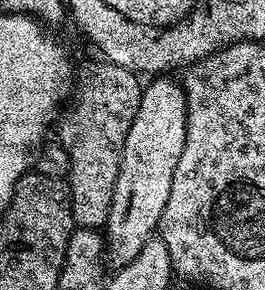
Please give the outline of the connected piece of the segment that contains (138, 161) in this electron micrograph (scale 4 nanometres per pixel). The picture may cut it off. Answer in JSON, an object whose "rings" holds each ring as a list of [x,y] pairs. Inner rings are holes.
{"rings":[[[158,75],[145,82],[140,107],[132,127],[128,127],[128,139],[124,139],[112,207],[104,226],[104,253],[114,267],[132,263],[146,240],[161,226],[168,191],[172,191],[172,175],[176,175],[176,163],[180,163],[180,151],[184,151],[186,91],[170,77],[173,76]]]}

